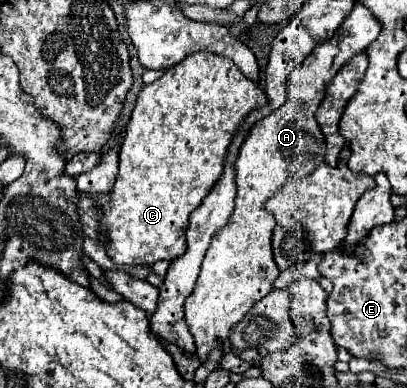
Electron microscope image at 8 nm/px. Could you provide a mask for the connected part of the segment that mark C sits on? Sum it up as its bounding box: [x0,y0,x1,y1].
[94,51,266,267]

